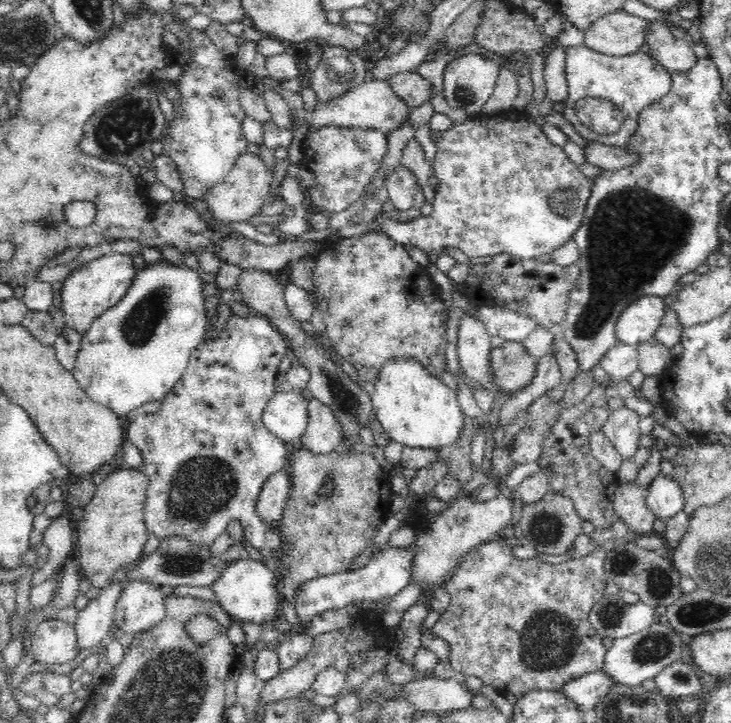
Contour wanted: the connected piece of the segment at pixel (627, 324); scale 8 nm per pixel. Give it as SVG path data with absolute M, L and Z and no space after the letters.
M644 296L622 312L616 323L617 340L622 344L638 345L654 338L666 312L664 299Z

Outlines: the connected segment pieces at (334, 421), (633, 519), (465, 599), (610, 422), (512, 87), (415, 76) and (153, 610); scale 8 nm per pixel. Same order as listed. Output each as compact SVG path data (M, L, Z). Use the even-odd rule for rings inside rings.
M311 400L310 421L304 437L301 439L303 448L314 451L314 454L330 454L345 448L347 434L345 434L341 420L338 419L334 410L320 400Z
M636 482L613 488L613 506L620 522L638 535L654 534L657 518L647 506L646 493Z
M496 539L484 543L475 550L466 553L462 557L459 565L452 570L445 580L446 588L451 596L451 602L444 614L440 616L440 620L434 624L434 631L448 643L447 664L466 677L478 676L478 678L483 680L485 686L491 686L502 694L507 694L508 692L513 693L517 699L522 698L531 690L542 690L546 687L563 690L566 688L568 682L580 678L583 674L602 669L604 667L607 649L603 646L603 639L597 635L594 627L590 624L589 614L592 607L606 595L606 590L608 590L609 578L606 574L606 558L607 549L602 545L592 548L588 554L572 557L570 560L558 564L543 562L539 559L520 560L520 558L516 556L516 553L514 553L514 547L508 546L503 540L500 541Z
M627 407L610 412L603 430L618 451L619 460L633 460L642 448L641 417Z
M501 69L501 76L498 84L496 84L496 90L490 100L484 104L482 112L489 115L498 115L513 110L520 94L522 94L522 88L520 88L520 82L518 82L515 71L513 69Z
M403 70L391 74L386 81L412 109L430 104L430 98L434 96L432 82L418 71Z
M134 582L130 584L120 600L115 614L116 628L121 628L127 636L136 637L137 634L154 628L165 615L165 596L160 590L154 590L149 584Z

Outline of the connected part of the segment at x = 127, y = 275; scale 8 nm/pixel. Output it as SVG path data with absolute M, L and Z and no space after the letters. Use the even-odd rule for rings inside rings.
M110 252L88 264L80 266L64 280L63 288L58 299L67 326L72 326L78 332L86 333L102 314L118 305L125 298L130 286L136 280L137 269L128 254Z

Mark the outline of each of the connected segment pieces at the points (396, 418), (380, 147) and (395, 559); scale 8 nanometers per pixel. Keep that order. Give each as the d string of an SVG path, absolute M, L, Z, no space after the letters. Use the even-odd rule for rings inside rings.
M399 361L387 365L371 397L373 415L382 423L391 441L424 450L445 450L456 447L466 432L467 415L458 396L442 381L430 377L422 365L414 361Z
M338 125L309 128L301 140L302 165L316 176L316 188L309 190L316 211L340 212L360 199L383 168L388 144L385 134L373 130Z
M416 543L403 547L388 545L385 549L374 552L361 568L310 580L298 594L296 612L300 622L307 622L311 616L325 610L346 606L356 599L373 602L402 592L414 578L418 552L420 545Z

